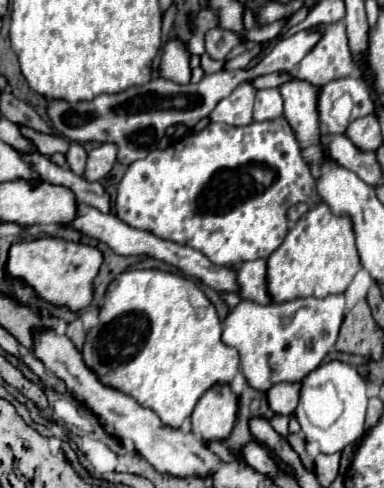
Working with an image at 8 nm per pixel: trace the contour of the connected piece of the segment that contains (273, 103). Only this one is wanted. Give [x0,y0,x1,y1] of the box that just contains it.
[254,89,282,121]

